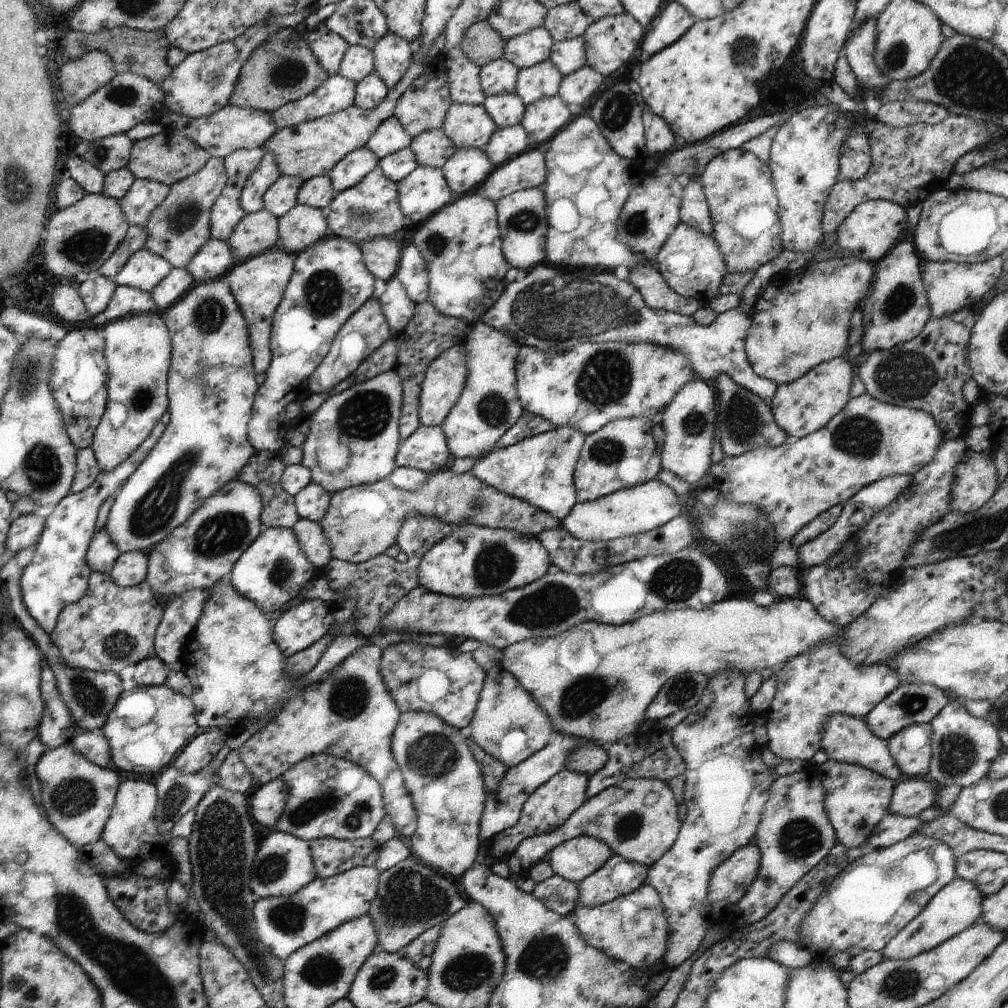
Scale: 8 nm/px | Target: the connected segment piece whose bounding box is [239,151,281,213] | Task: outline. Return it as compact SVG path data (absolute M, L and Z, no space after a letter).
M266 151L256 170L246 179L240 195L240 206L247 213L255 213L264 209L263 196L266 190L280 178L280 175L274 154Z

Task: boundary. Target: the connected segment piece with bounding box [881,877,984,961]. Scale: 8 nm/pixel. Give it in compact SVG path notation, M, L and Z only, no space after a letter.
M958 877L952 882L949 882L944 888L941 888L924 907L924 910L920 911L920 914L913 918L904 928L888 942L888 944L881 950L882 956L887 960L901 961L912 960L920 954L930 952L937 946L940 946L943 942L950 940L953 936L960 934L963 930L966 930L981 921L982 905L984 897L972 882L959 879Z

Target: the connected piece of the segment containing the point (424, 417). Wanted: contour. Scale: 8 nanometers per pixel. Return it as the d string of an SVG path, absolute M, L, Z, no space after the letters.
M457 344L445 350L430 364L430 368L426 370L426 378L421 384L422 392L420 392L420 406L418 406L418 416L420 424L424 426L441 426L450 410L454 408L454 404L460 395L464 386L466 386L466 350L463 344Z

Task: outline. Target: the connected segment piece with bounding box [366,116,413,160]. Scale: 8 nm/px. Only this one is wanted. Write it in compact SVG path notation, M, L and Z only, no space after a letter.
M392 116L376 127L366 146L378 156L379 160L382 160L389 154L408 148L412 139L410 134L402 128L400 122Z

